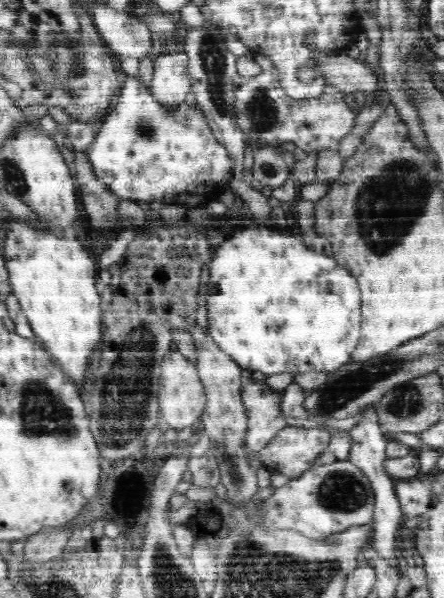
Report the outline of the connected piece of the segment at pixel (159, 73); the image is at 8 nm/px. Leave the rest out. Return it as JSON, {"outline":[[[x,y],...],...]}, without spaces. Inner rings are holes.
{"outline":[[[185,52],[155,53],[151,95],[168,113],[182,105],[189,93],[190,77],[187,68],[188,57]]]}

